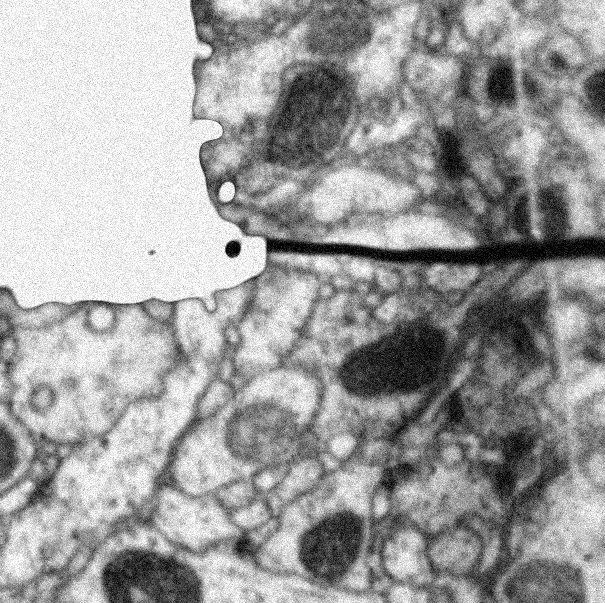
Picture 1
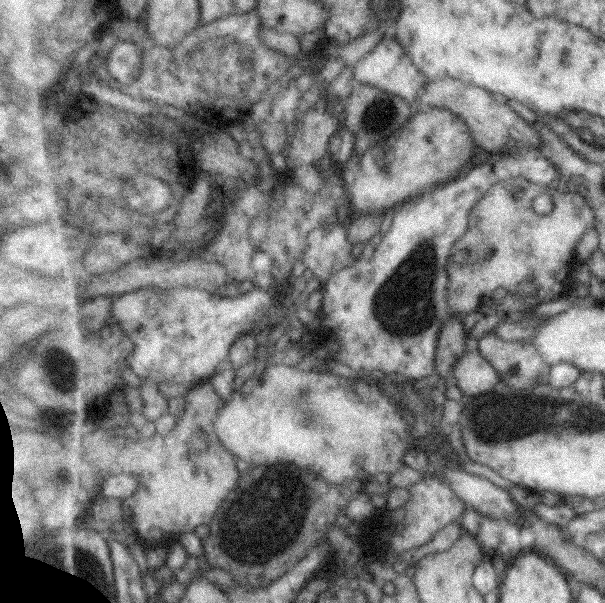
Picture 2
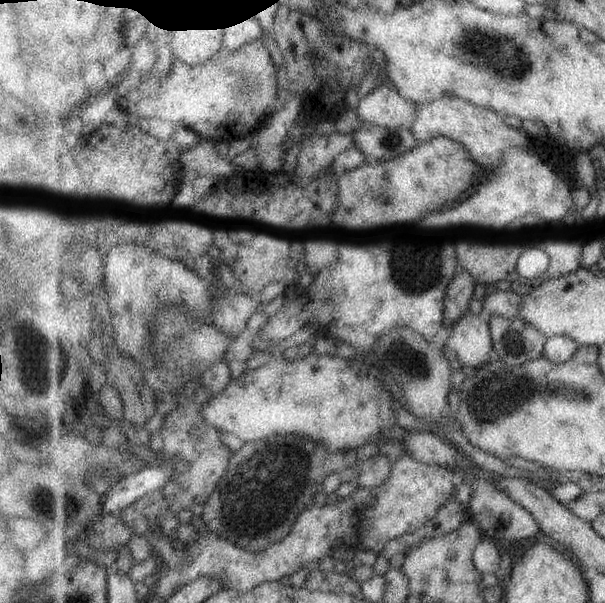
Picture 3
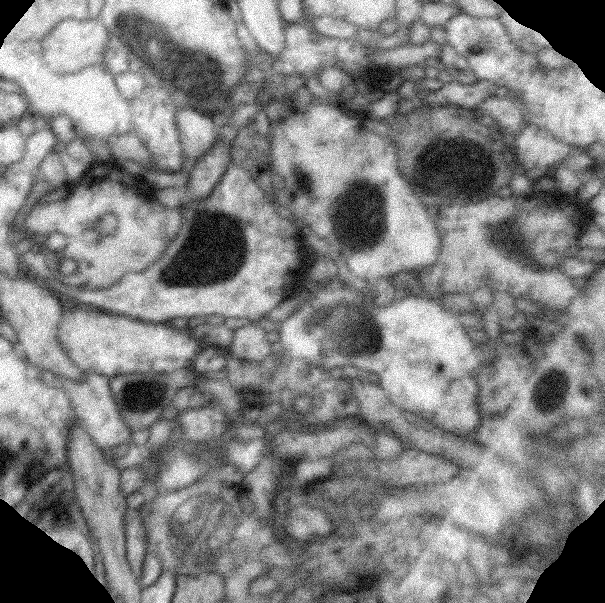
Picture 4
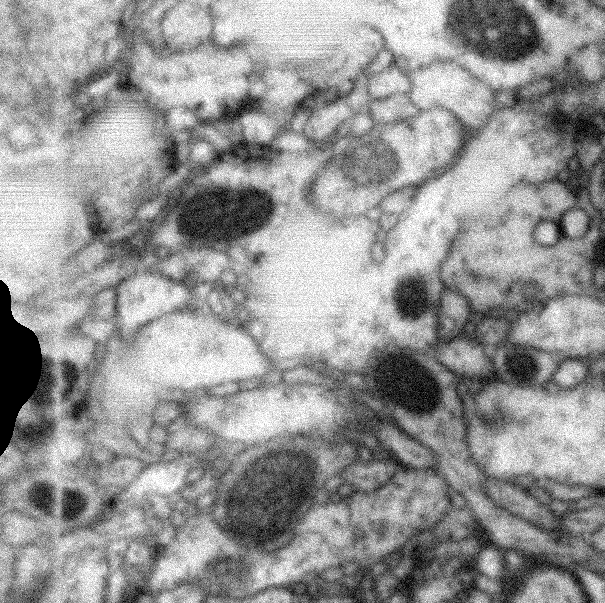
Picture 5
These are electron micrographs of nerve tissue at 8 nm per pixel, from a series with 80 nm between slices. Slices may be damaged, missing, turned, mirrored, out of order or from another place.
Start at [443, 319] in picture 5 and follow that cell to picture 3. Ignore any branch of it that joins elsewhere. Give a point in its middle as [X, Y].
[458, 301]

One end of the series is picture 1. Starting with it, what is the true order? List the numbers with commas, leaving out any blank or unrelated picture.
1, 5, 3, 2, 4

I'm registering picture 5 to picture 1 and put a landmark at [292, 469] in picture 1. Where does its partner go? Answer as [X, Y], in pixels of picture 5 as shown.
[337, 124]

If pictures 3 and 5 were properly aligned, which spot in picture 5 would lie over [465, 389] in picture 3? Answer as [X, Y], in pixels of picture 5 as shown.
[472, 410]

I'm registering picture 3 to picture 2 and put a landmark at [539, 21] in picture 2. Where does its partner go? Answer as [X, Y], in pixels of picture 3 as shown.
[556, 35]

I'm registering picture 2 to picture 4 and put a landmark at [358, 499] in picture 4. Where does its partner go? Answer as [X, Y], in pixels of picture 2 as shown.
[146, 184]

